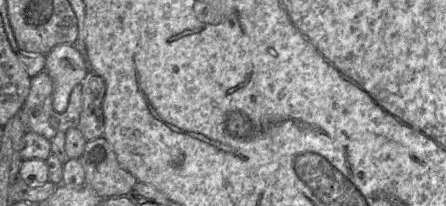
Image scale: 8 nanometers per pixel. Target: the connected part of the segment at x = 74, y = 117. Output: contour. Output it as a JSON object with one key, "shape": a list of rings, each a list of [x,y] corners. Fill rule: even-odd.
{"shape":[[[46,71],[31,78],[27,98],[18,111],[25,130],[51,140],[57,133],[79,125],[82,112],[82,85],[71,91],[67,109],[58,113],[52,105],[52,80]]]}

